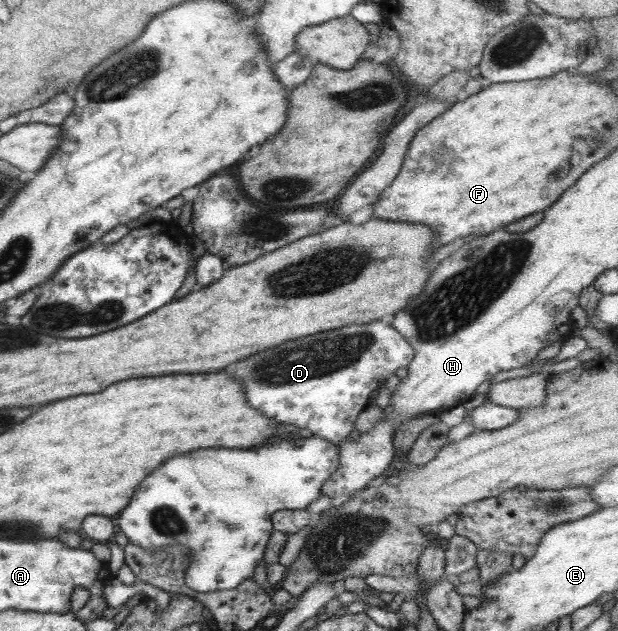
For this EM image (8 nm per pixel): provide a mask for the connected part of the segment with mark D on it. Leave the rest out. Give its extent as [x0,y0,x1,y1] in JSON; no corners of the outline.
[225,320,413,444]

